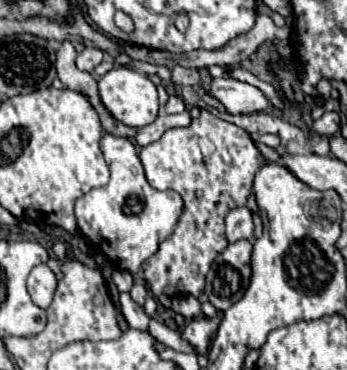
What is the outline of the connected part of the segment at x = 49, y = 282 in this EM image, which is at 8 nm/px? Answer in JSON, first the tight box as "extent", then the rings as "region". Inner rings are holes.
{"extent":[28,263,56,309],"region":[[[40,263],[30,271],[28,293],[38,307],[42,309],[50,307],[52,297],[54,297],[54,287],[56,287],[56,277],[46,263]]]}

